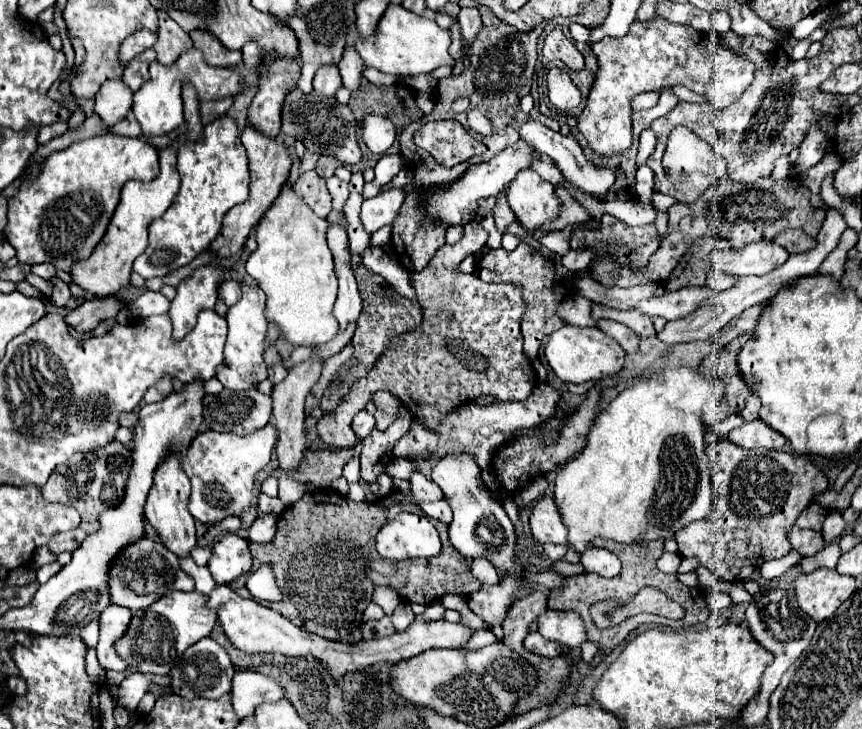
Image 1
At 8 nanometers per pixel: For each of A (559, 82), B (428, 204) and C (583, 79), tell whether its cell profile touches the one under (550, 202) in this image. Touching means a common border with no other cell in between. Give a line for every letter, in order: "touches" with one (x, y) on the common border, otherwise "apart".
A: apart
B: touches (517, 173)
C: apart

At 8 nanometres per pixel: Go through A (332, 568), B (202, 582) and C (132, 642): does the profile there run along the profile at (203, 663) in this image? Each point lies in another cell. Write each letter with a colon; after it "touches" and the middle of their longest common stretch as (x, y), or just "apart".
A: apart
B: apart
C: touches (183, 653)

